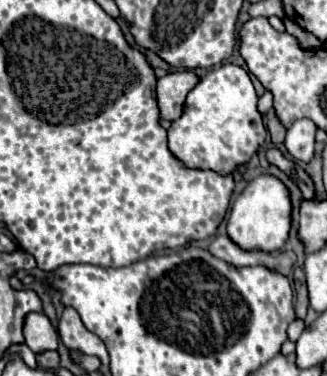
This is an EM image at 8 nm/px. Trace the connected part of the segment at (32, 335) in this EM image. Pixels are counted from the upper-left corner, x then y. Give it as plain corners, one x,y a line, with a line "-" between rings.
28,314
24,322
24,338
26,346
30,346
34,354
58,348
58,334
44,314

